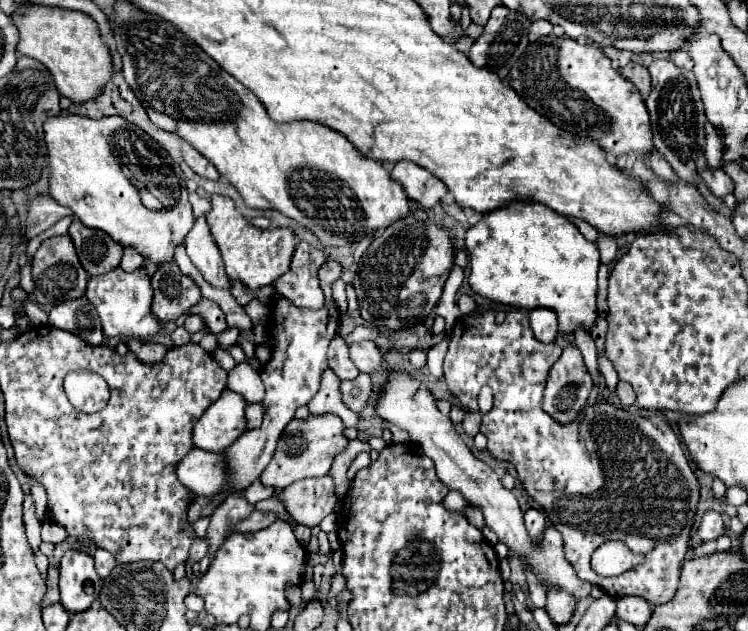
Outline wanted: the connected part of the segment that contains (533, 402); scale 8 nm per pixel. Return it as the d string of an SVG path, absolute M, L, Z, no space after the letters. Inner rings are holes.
M512 309L501 326L497 326L495 314L495 310L473 312L457 320L443 362L443 376L453 396L463 404L465 412L479 412L477 394L481 386L493 388L493 408L487 414L481 414L481 432L489 440L487 450L495 458L507 460L517 468L517 476L527 494L541 506L541 510L545 510L545 516L561 532L565 540L565 556L581 580L599 584L611 598L641 596L653 606L665 604L677 590L681 564L691 548L691 528L699 504L699 482L675 432L661 414L639 416L603 402L591 408L587 406L579 418L567 426L551 420L551 416L541 410L541 398L547 374L563 350L557 344L539 344L525 312ZM609 540L621 540L633 552L643 554L643 564L637 564L615 578L595 574L589 564L591 554Z

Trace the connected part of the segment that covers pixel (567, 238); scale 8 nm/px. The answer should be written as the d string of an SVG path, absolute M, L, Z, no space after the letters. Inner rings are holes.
M513 202L503 210L485 214L475 226L467 230L465 242L471 266L469 284L473 292L505 306L525 310L549 308L557 314L561 334L573 334L577 328L591 332L597 320L597 270L601 264L599 250L593 242L583 238L583 234L569 222L569 218L535 202Z

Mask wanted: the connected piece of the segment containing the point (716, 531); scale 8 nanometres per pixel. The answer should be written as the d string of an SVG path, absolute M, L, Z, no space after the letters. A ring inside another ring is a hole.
M707 512L701 520L699 526L699 536L701 540L715 540L725 534L725 522L719 512Z

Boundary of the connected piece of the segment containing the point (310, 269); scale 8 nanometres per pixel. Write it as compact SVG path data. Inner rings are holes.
M299 242L289 272L273 282L275 290L299 308L323 308L323 292L319 288L317 272L327 258L323 248Z

